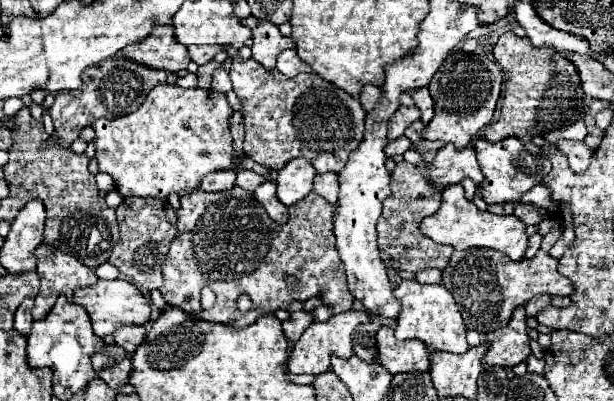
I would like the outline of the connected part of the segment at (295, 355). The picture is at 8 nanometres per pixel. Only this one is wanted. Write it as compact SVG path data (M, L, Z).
M354 310L336 314L326 322L310 324L304 330L302 338L294 342L294 350L292 350L290 360L288 360L288 370L292 374L322 374L322 372L326 372L330 368L330 356L332 354L336 354L340 358L350 358L354 354L350 336L352 336L352 330L358 324L360 324L360 312L354 312Z

